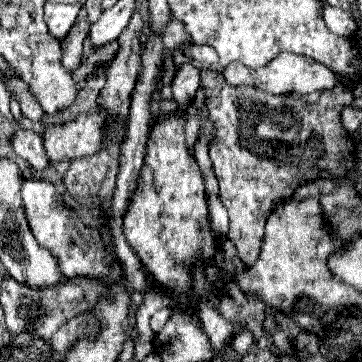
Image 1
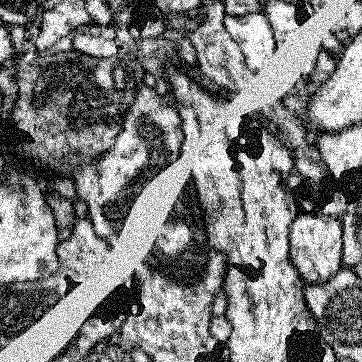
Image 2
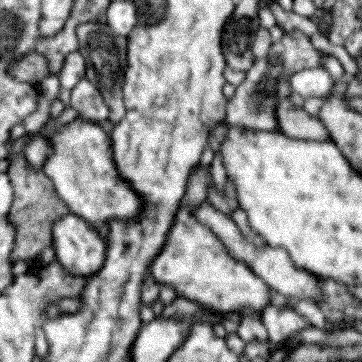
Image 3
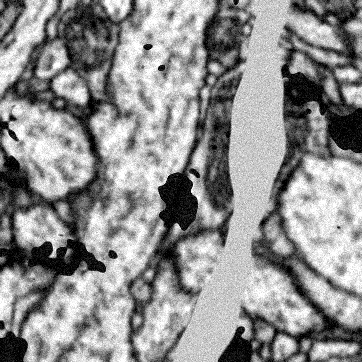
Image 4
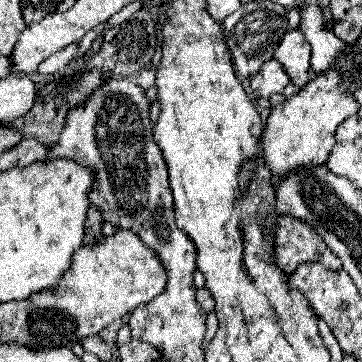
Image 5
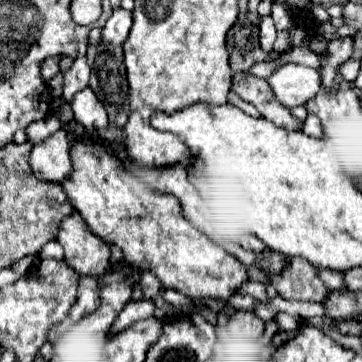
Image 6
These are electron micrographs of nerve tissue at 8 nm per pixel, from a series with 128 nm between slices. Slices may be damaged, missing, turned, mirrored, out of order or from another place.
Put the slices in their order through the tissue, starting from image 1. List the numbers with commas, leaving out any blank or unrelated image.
1, 2, 5, 4, 3, 6

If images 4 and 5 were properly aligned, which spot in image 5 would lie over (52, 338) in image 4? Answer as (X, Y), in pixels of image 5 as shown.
(291, 344)

